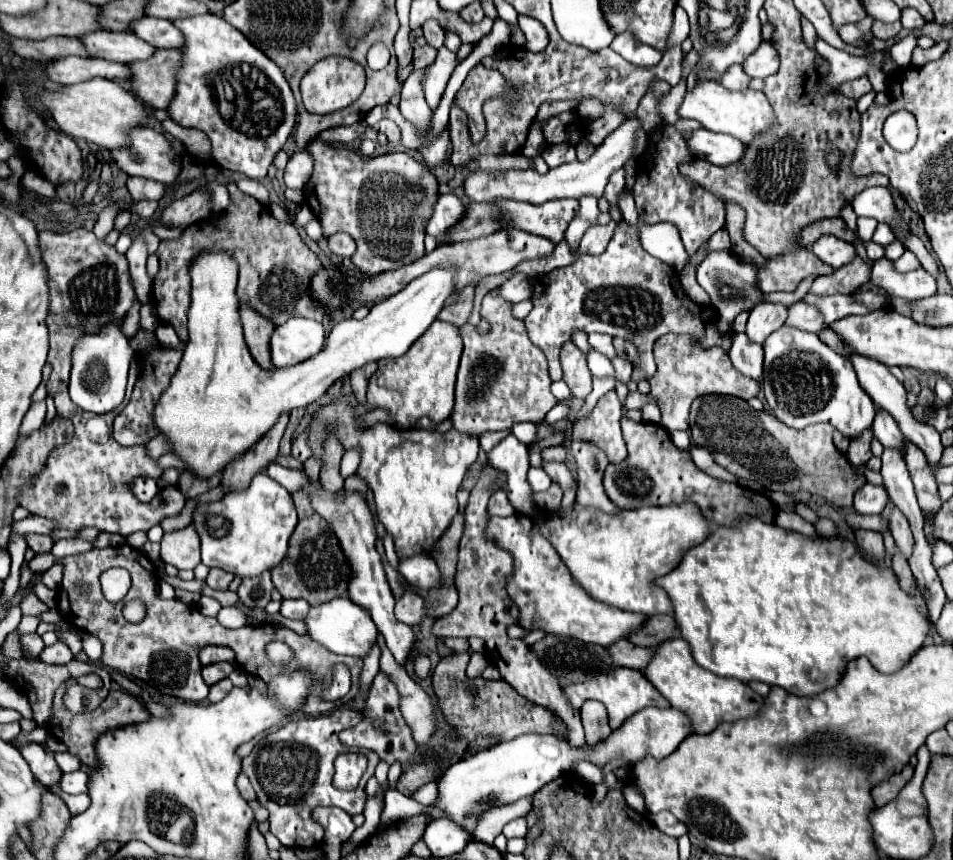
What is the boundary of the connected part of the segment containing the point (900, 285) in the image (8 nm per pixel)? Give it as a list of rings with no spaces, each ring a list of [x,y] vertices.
[[[885,257],[873,263],[871,281],[882,287],[890,297],[906,297],[910,301],[926,299],[936,293],[936,279],[928,271],[916,269],[898,273]]]

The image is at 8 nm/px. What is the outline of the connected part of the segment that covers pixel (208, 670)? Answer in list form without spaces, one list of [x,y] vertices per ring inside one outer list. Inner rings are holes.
[[[214,663],[214,665],[202,667],[202,677],[204,677],[206,685],[214,685],[214,683],[226,679],[232,671],[234,671],[232,663]]]

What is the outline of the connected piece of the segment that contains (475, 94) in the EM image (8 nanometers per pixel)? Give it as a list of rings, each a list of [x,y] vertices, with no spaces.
[[[476,65],[468,73],[464,85],[460,87],[460,91],[456,95],[456,103],[468,113],[470,133],[472,133],[474,143],[478,143],[486,137],[486,121],[484,121],[482,110],[486,99],[504,97],[504,95],[512,95],[512,93],[514,93],[514,89],[506,81],[506,77],[502,77],[502,73],[498,73],[494,69]]]

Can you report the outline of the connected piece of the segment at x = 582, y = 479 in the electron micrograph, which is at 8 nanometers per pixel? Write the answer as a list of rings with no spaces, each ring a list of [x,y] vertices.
[[[568,435],[568,451],[578,465],[578,495],[576,501],[586,507],[598,507],[606,513],[616,513],[618,507],[606,497],[602,487],[602,475],[610,463],[602,449],[590,445],[582,439]]]

